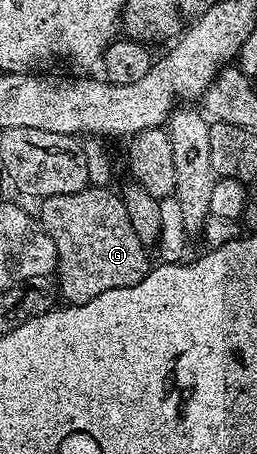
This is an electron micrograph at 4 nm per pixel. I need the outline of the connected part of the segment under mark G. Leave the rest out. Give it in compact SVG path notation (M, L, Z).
M89 184L85 190L70 192L62 196L50 196L39 203L38 221L44 231L54 240L56 249L55 277L58 279L58 294L65 303L79 304L94 300L94 296L102 296L102 292L110 292L110 288L126 288L138 284L150 269L149 251L138 240L138 232L134 232L134 224L130 224L130 216L124 207L124 199L108 186Z

